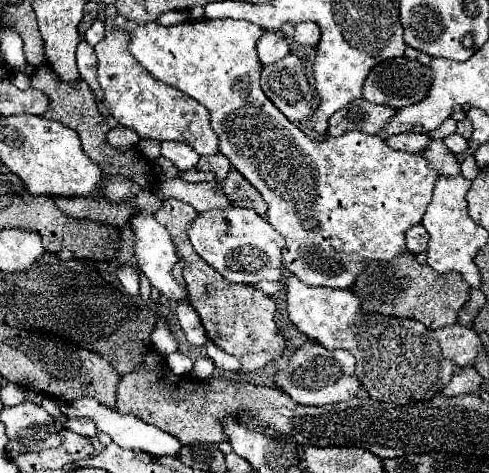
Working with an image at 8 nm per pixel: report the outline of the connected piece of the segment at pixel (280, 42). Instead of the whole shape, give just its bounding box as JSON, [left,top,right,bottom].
[257,31,291,65]

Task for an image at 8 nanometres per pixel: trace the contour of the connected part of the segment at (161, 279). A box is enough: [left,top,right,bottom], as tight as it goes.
[130,213,187,299]

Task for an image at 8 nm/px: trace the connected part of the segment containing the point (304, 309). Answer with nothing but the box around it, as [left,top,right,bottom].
[287,277,455,405]

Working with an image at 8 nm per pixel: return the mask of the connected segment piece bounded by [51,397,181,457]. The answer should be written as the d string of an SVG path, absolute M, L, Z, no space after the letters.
M81 397L81 399L75 399L73 403L65 403L65 401L59 401L59 399L51 399L57 409L69 417L69 419L91 419L95 423L95 427L103 433L107 433L119 447L123 449L131 449L131 451L145 451L153 457L163 457L163 455L177 455L177 451L181 449L181 443L177 437L157 429L155 425L149 425L133 415L125 415L125 413L119 413L117 409L109 409L101 403L97 403L93 397Z

